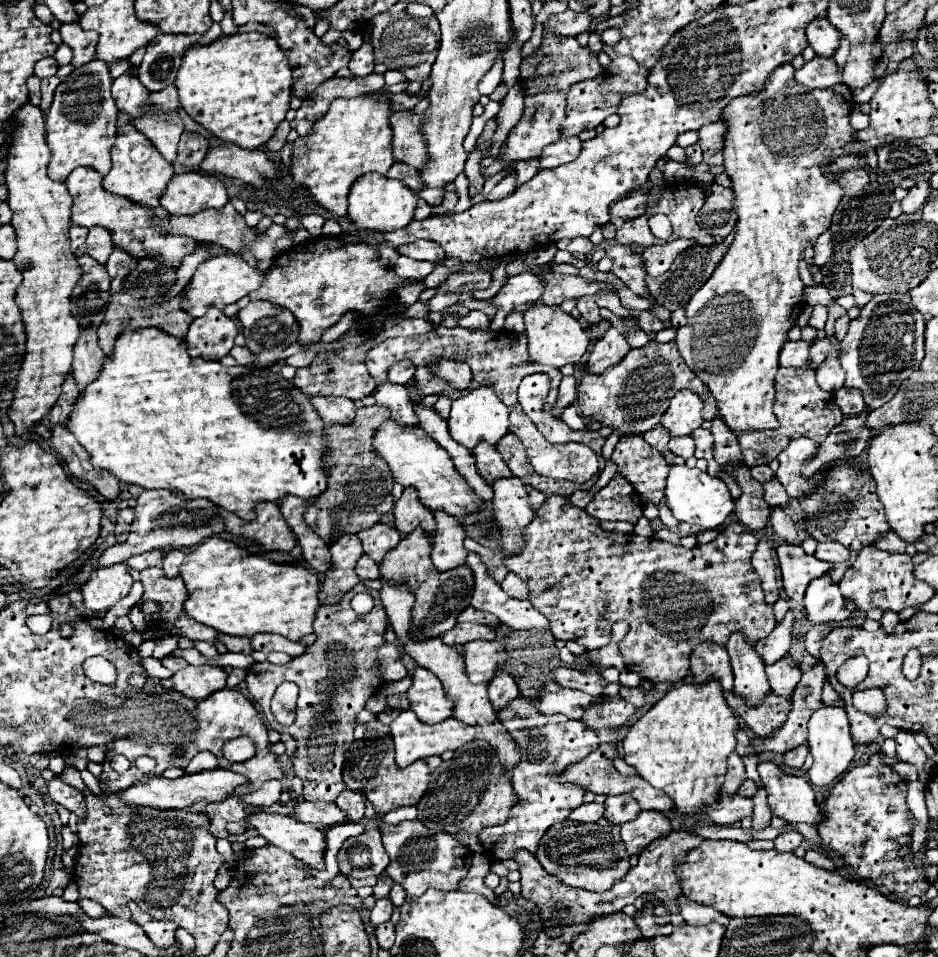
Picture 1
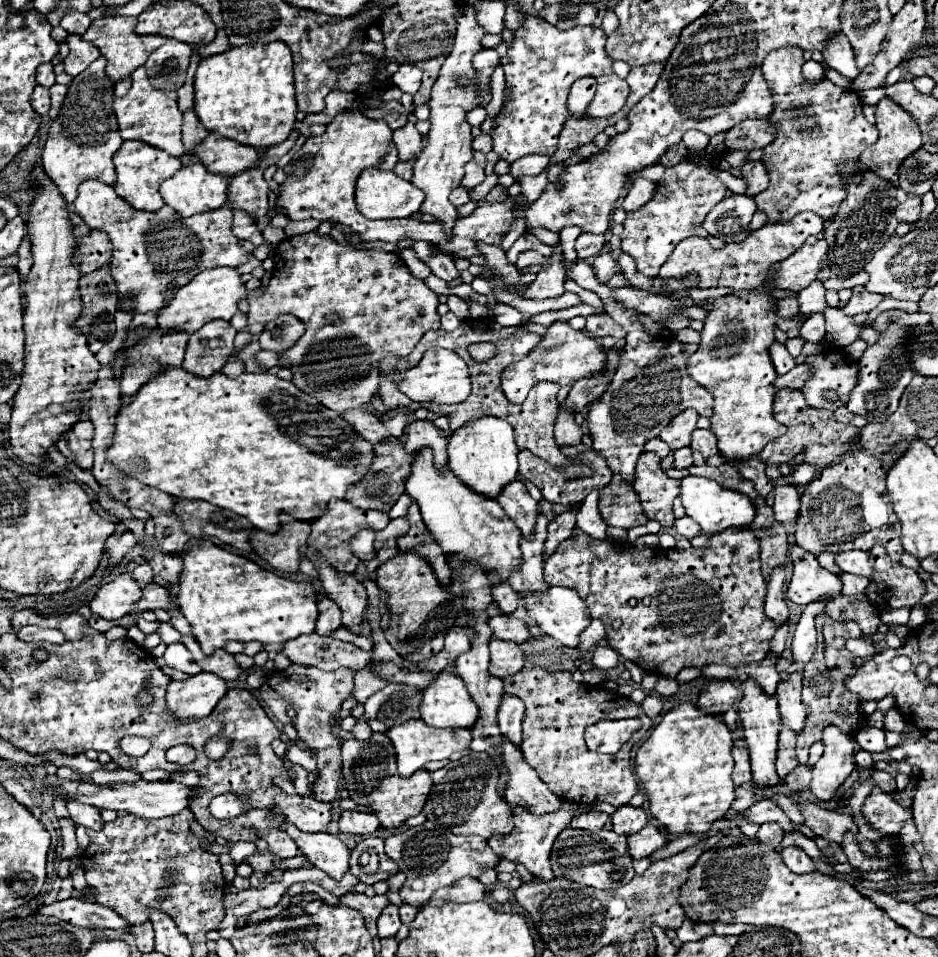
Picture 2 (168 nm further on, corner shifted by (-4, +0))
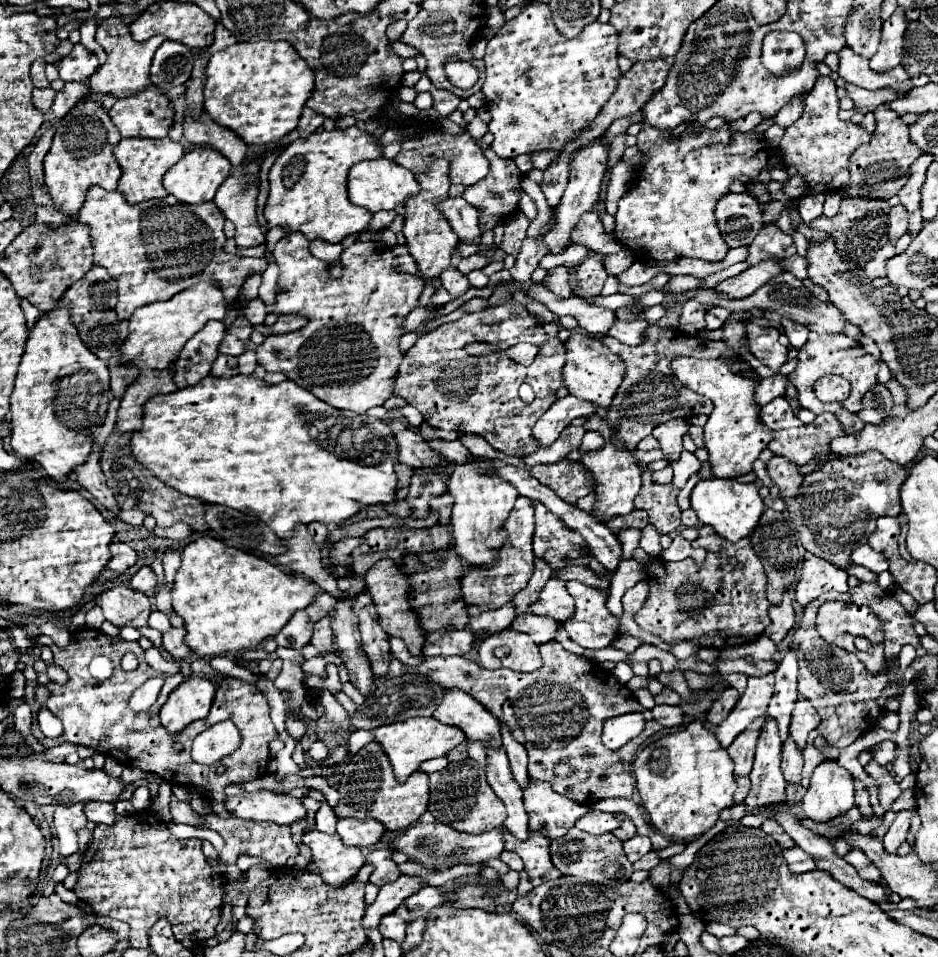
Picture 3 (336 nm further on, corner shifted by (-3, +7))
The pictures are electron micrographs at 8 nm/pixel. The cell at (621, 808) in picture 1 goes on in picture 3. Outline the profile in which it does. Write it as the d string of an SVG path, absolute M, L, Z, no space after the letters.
M623 820L621 826L619 826L613 834L615 834L619 840L629 840L629 838L635 836L635 824L633 824L631 820Z

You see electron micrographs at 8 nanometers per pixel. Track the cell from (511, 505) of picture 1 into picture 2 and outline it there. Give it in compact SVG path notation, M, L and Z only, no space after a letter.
M538 513L538 523L532 539L522 537L520 549L524 555L524 563L520 565L520 571L512 573L512 579L508 581L510 587L522 597L528 597L530 593L544 593L546 589L550 589L542 575L542 549L546 539L546 527L548 521L544 519L544 515Z

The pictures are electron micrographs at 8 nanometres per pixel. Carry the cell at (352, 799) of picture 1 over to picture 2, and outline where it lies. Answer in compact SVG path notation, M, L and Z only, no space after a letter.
M344 811L340 817L340 831L350 835L372 835L380 827L380 821L372 813L362 811Z

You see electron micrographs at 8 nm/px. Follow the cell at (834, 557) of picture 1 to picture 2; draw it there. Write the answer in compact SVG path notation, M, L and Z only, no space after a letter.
M848 551L844 555L836 555L836 565L846 573L856 573L872 579L874 567L870 565L870 553L866 551Z

